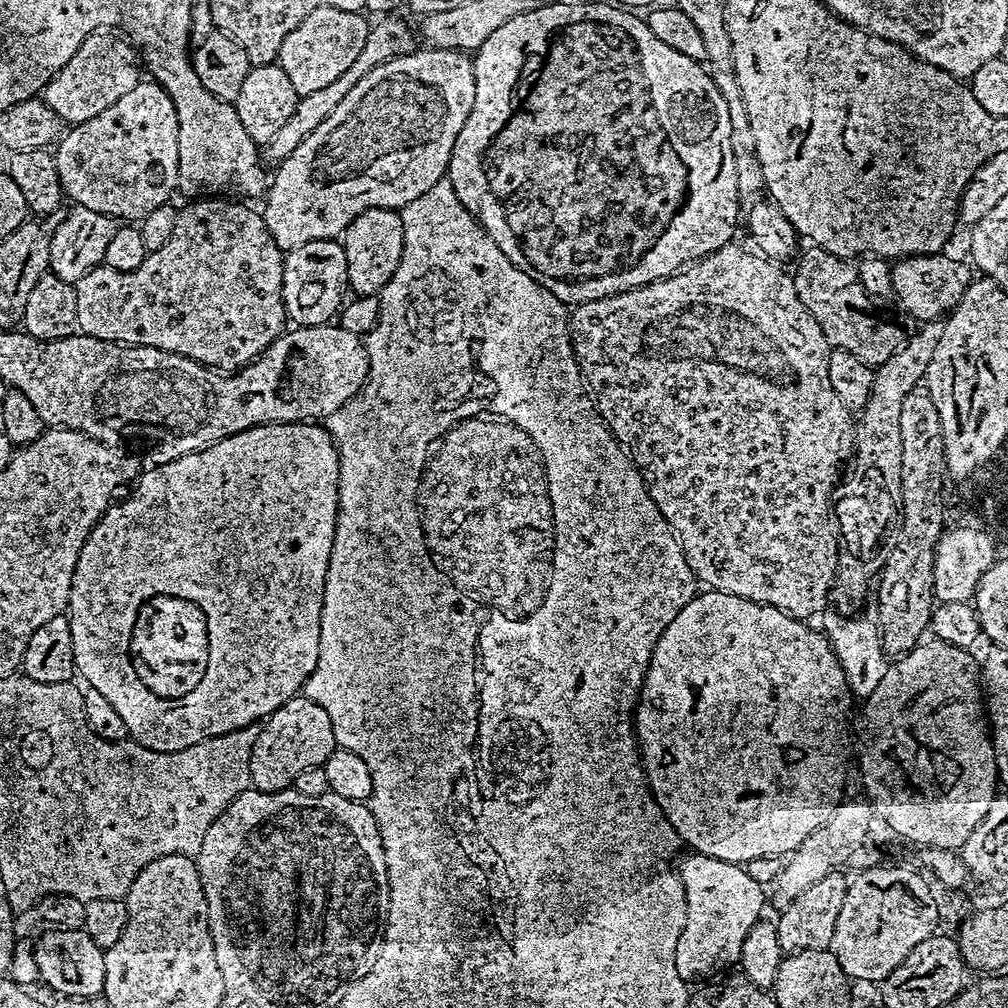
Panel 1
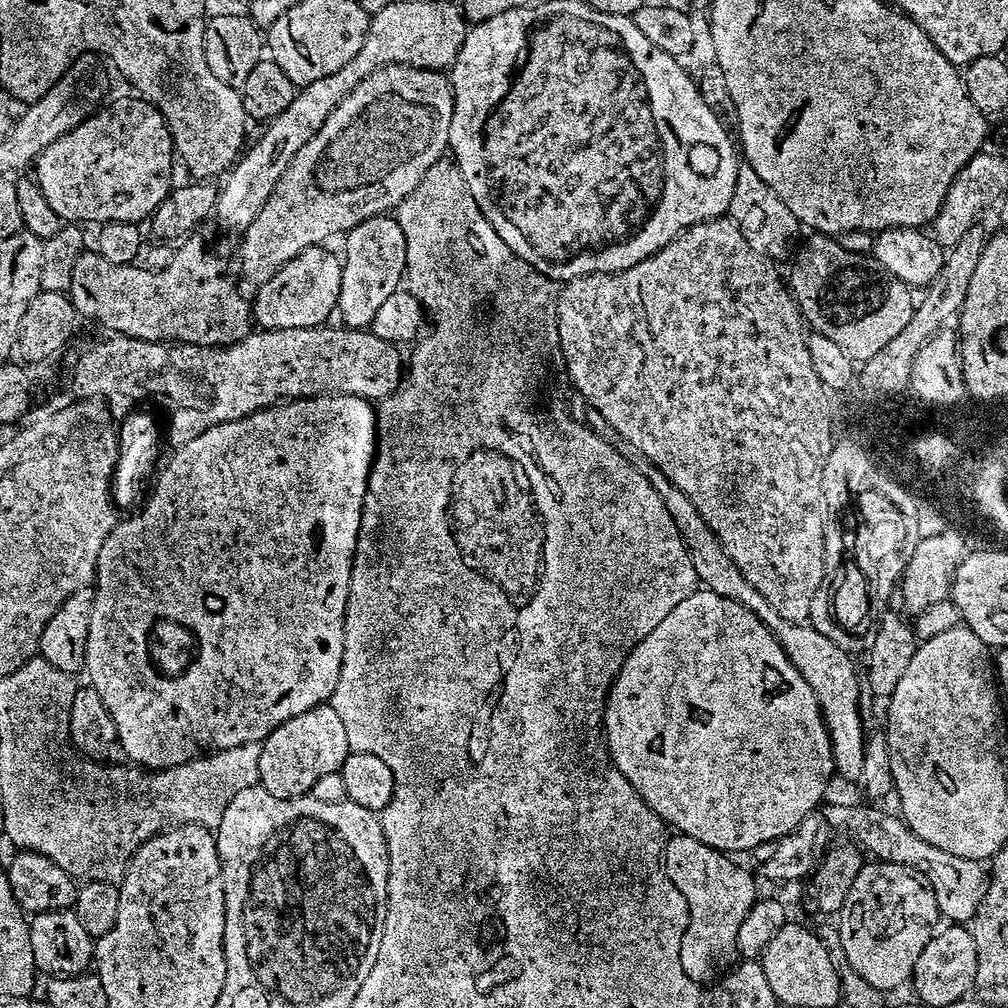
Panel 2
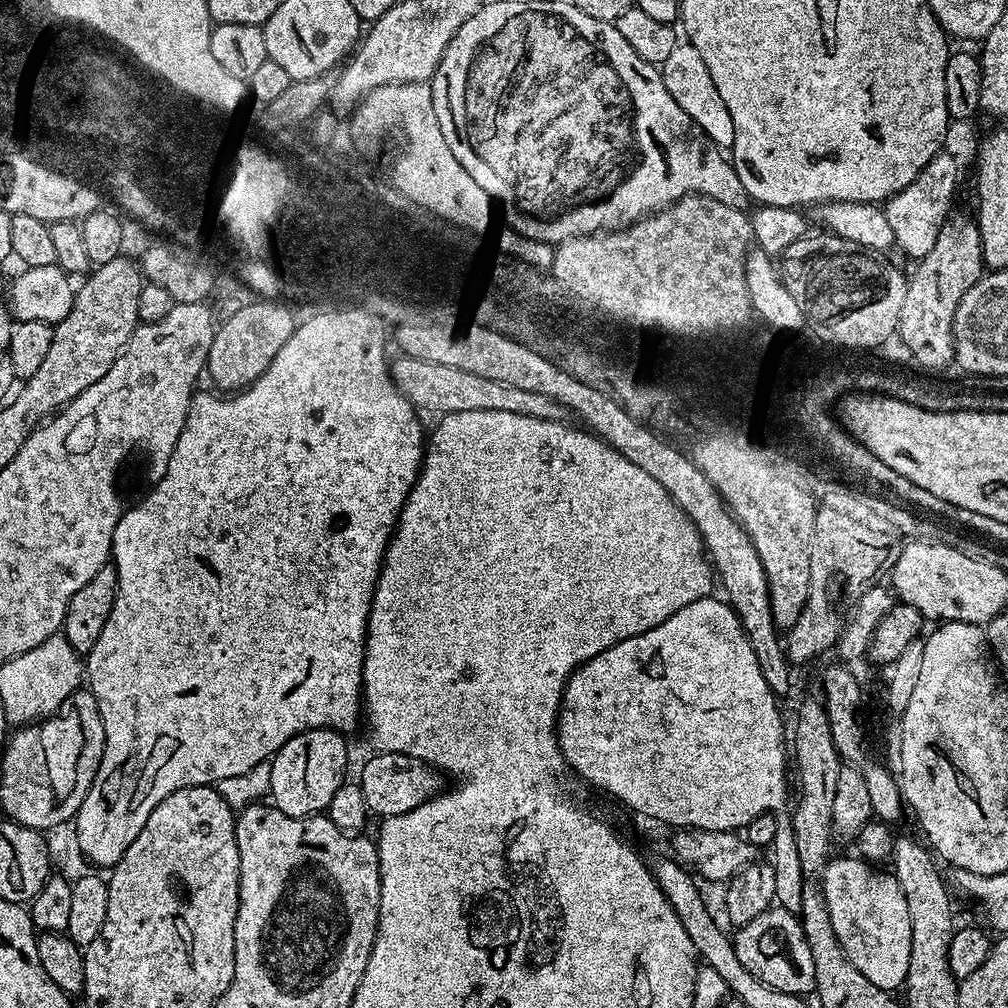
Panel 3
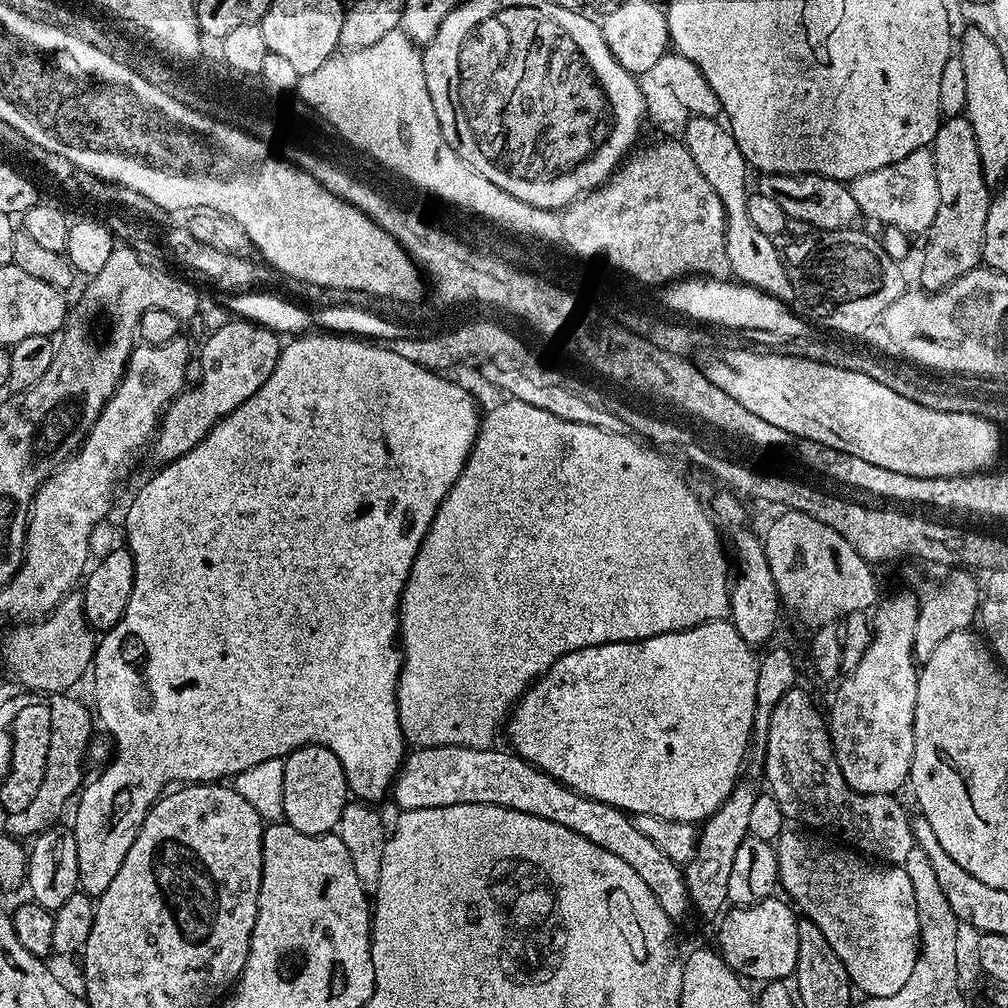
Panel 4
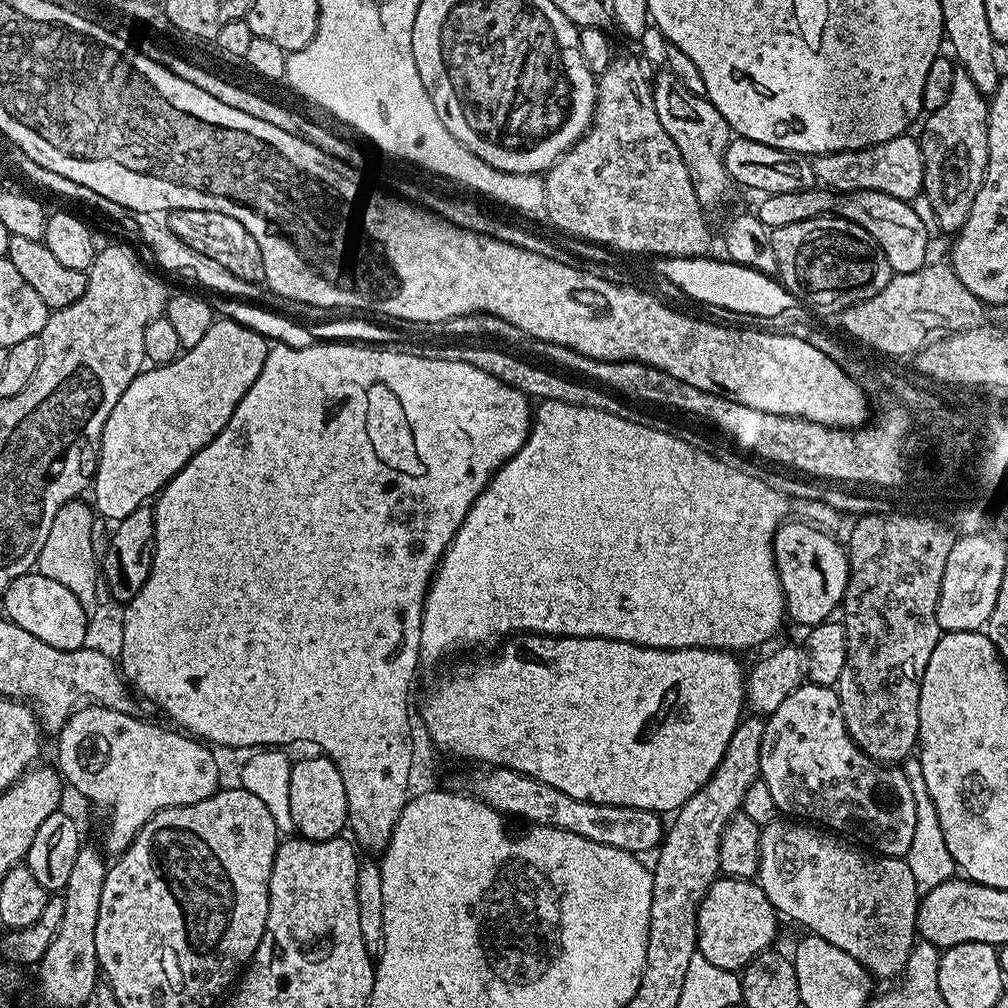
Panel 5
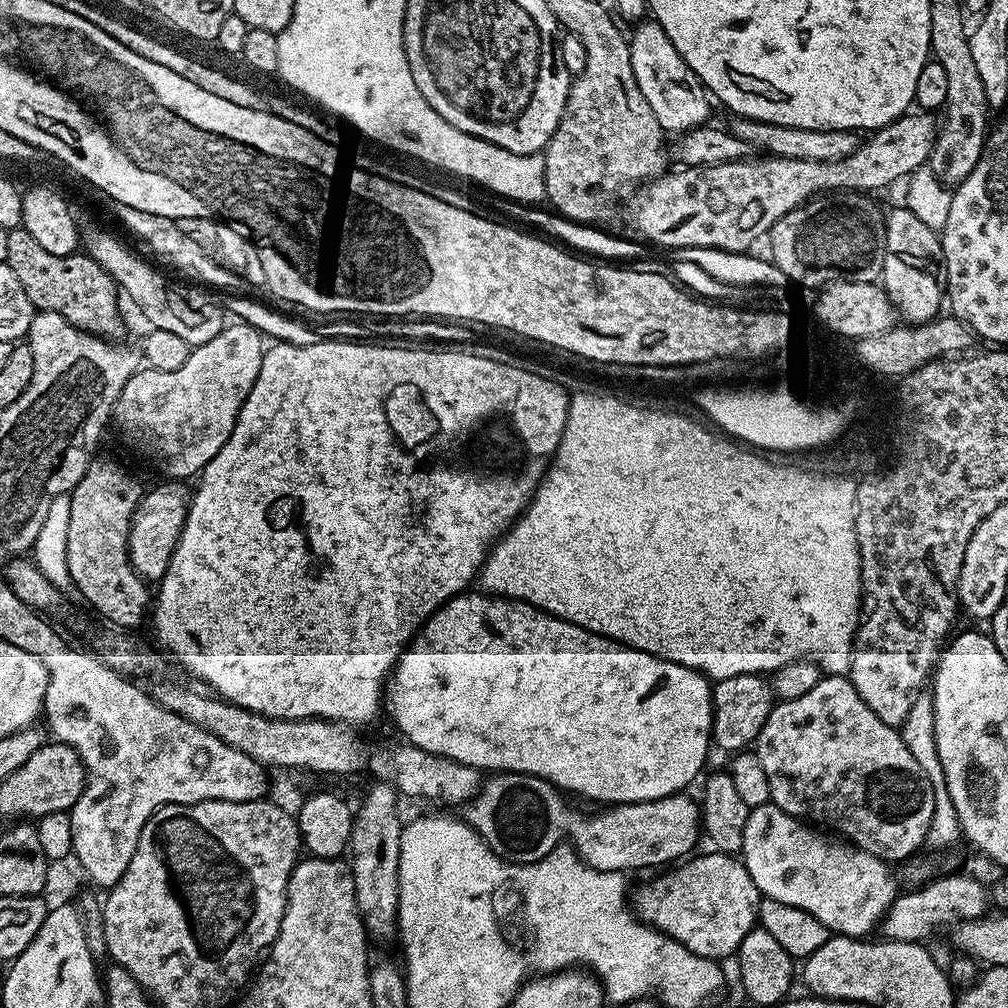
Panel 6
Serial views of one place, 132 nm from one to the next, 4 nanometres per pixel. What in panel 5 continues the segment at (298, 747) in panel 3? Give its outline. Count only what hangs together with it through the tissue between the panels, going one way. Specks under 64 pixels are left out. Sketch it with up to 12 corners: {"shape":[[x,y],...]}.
{"shape":[[323,754],[290,770],[290,818],[303,839],[348,823],[346,786]]}

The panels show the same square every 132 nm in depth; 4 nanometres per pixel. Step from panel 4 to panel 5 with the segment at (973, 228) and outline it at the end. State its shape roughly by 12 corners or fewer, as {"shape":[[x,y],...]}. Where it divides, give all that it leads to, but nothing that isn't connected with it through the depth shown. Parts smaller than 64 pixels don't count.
{"shape":[[958,70],[918,132],[940,232],[966,222],[988,161],[989,97]]}

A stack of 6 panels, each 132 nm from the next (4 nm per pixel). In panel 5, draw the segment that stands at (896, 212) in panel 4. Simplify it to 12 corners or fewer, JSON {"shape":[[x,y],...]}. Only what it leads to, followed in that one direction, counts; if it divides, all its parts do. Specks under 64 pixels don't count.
{"shape":[[912,134],[811,157],[817,185],[911,202],[924,190]]}

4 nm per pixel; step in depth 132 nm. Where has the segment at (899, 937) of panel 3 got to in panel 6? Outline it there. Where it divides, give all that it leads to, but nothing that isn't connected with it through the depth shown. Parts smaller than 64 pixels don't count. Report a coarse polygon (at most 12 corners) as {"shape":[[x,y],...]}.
{"shape":[[767,803],[742,859],[761,897],[867,937],[896,901],[885,861]]}

